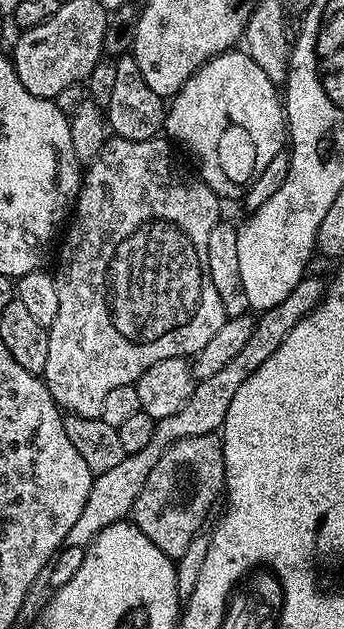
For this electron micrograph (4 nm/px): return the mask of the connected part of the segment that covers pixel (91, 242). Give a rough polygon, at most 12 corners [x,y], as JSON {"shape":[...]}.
{"shape":[[109,137],[54,269],[61,411],[225,322],[221,199],[163,137]]}

